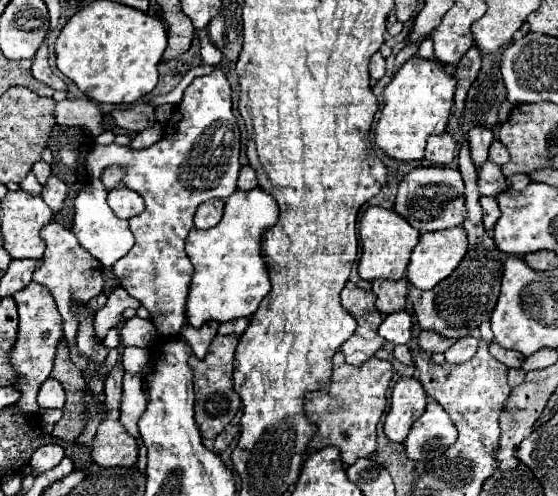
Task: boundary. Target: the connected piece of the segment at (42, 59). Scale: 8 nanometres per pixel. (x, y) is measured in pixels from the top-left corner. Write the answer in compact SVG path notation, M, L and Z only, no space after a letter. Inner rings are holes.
M43 44L43 46L37 50L37 56L33 58L33 68L31 68L31 72L33 72L33 76L35 76L39 82L51 86L53 90L67 90L65 82L63 82L63 80L51 70L51 66L49 66L47 44Z

